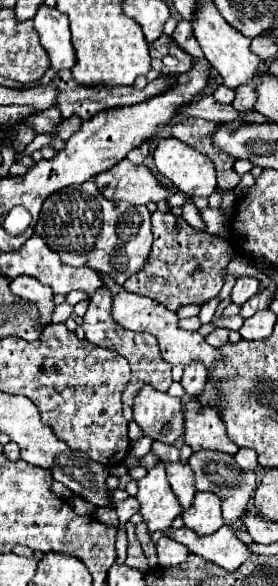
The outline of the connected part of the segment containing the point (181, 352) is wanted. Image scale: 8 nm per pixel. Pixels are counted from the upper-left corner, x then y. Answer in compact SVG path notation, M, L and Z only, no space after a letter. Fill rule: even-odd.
M101 274L101 280L103 280L103 286L111 292L113 296L113 320L127 328L127 330L133 330L133 332L149 332L157 338L159 342L159 348L161 348L161 358L165 358L165 362L169 364L193 364L193 362L203 362L207 372L209 372L209 378L211 378L211 368L215 362L221 360L221 354L219 350L215 350L213 346L207 344L207 340L199 334L199 332L187 332L183 328L179 328L179 318L175 312L167 310L165 306L153 302L153 298L145 298L145 296L137 296L133 292L127 292L123 286L117 286L113 282L113 278Z

